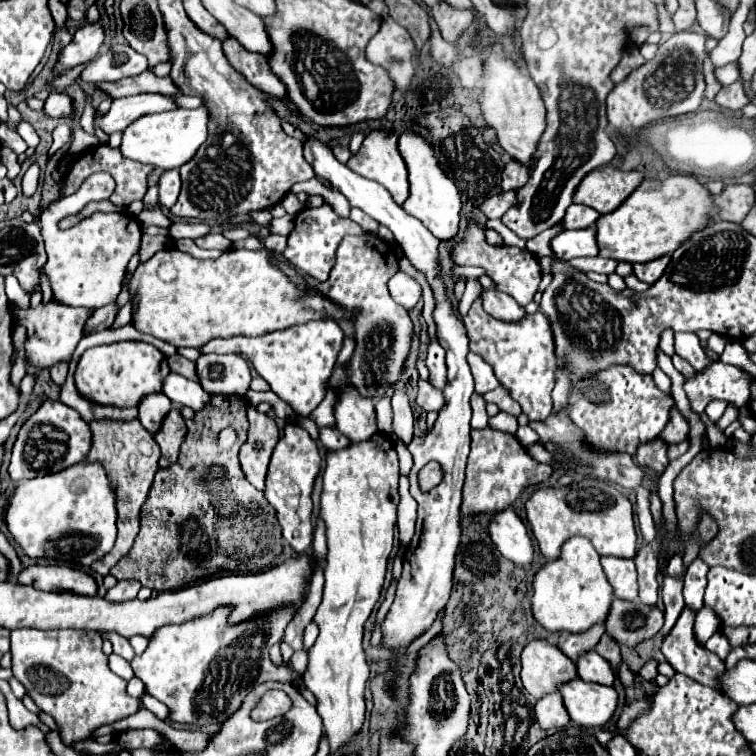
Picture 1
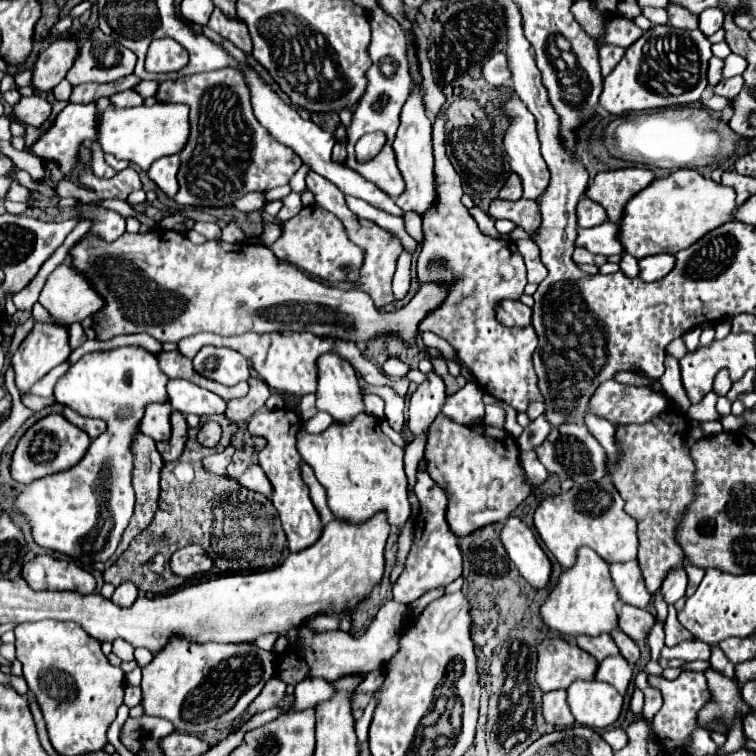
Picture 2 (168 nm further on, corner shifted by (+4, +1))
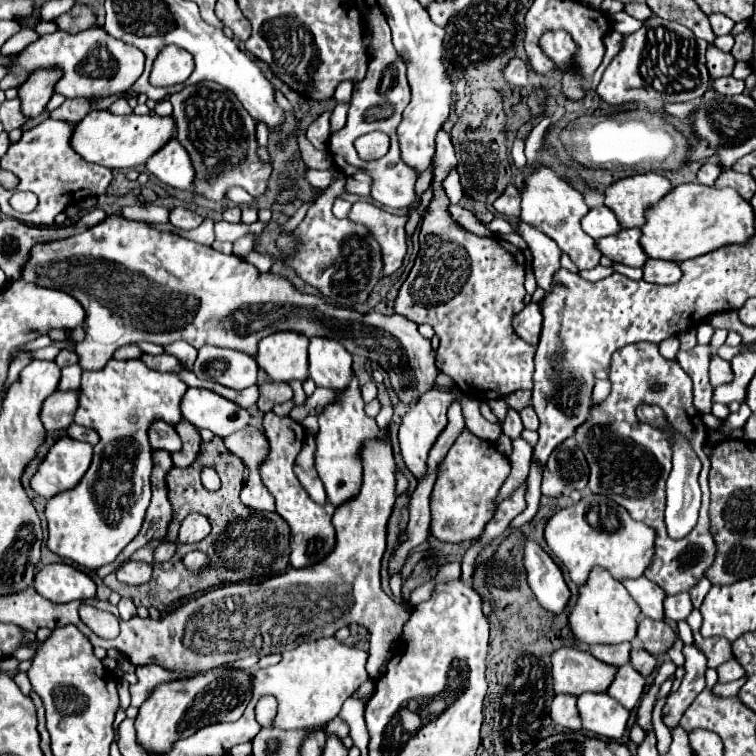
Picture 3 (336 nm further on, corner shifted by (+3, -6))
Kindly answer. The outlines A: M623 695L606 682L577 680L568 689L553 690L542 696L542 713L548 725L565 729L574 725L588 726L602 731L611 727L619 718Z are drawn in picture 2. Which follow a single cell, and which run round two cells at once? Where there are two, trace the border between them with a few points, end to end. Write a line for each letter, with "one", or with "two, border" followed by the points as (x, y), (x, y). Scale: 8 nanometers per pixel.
A: two, border (566, 689), (566, 700), (576, 724)

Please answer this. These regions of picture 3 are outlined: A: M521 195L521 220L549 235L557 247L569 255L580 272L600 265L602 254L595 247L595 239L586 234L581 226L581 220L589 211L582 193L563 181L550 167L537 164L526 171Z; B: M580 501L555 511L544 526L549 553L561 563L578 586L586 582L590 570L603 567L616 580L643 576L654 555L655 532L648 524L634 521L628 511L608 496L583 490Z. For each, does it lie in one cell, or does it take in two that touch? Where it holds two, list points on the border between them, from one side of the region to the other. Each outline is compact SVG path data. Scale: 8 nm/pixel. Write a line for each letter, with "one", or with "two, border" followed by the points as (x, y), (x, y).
A: one
B: one

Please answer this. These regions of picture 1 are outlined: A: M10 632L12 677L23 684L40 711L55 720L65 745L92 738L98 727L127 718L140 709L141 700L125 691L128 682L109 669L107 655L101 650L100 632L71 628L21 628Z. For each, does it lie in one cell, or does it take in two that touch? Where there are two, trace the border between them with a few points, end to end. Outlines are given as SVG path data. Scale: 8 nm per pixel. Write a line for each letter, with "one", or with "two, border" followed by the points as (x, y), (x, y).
A: one

